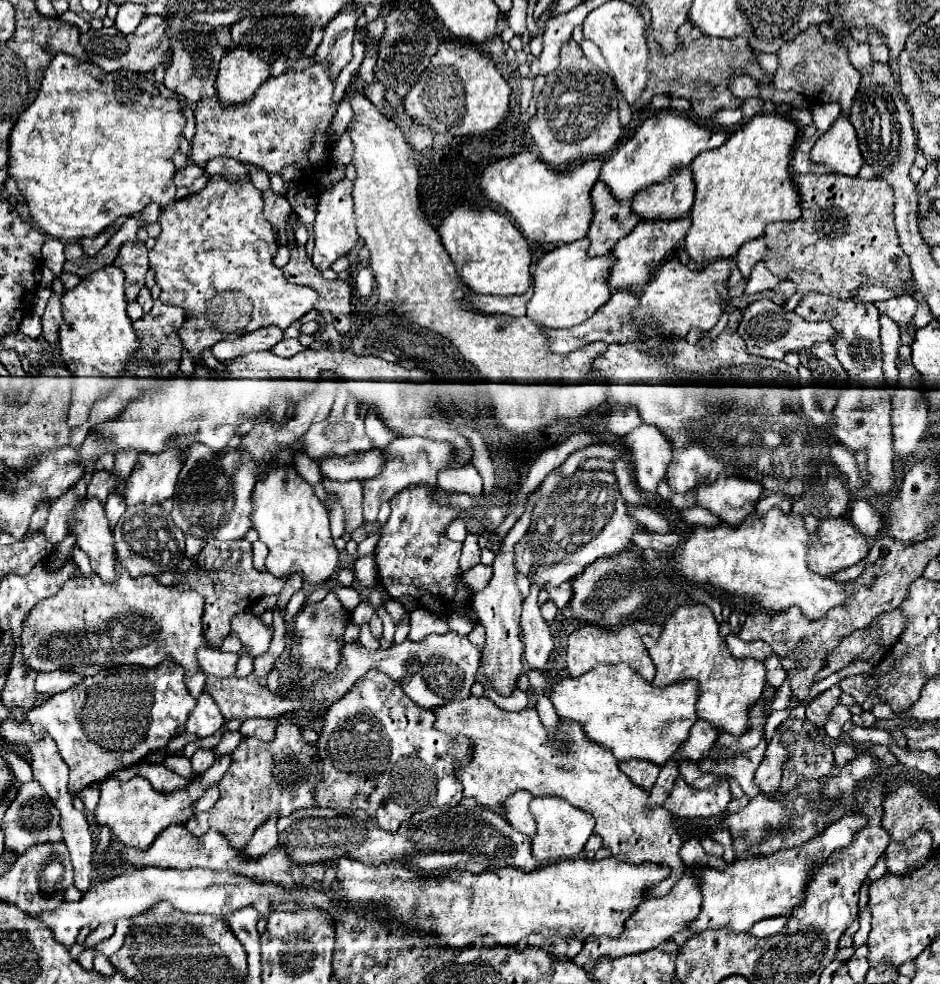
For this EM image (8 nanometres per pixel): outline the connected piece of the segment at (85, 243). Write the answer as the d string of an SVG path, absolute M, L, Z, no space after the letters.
M110 227L110 229L106 229L104 233L100 233L100 235L92 237L92 239L82 239L80 245L82 245L84 253L86 253L86 255L96 255L96 253L108 243L108 239L112 237L112 233L114 233L114 229Z

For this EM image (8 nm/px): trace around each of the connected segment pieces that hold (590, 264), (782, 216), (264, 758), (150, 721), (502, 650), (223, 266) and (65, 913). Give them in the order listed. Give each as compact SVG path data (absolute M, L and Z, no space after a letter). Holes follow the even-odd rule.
M588 237L564 243L546 253L534 267L534 297L530 299L528 317L544 327L562 329L574 327L582 321L590 319L602 305L606 305L612 297L612 289L606 285L610 267L614 265L612 255L590 257L588 255L590 241Z
M758 113L738 131L734 131L722 147L704 151L692 161L690 167L696 181L696 201L692 207L692 227L688 229L688 235L684 239L686 251L692 261L702 265L706 261L734 257L746 241L762 237L768 223L796 221L800 217L800 195L790 173L790 161L798 131L798 125L784 115Z
M284 717L278 719L276 739L272 743L256 741L254 737L244 737L238 749L232 753L232 767L220 781L220 799L218 803L204 813L196 813L186 829L196 837L208 833L210 829L220 831L232 847L244 849L252 839L252 833L268 815L290 815L294 809L314 807L312 803L312 787L318 777L306 777L308 773L316 773L316 747L308 745L300 729L292 723L286 723Z
M164 659L160 665L152 669L122 665L92 677L84 677L80 685L50 697L38 707L32 707L28 711L28 721L34 733L38 735L48 733L54 739L62 759L70 769L68 793L78 795L84 787L102 783L104 779L112 777L118 769L140 763L150 751L164 749L172 739L174 729L186 723L194 707L196 707L196 699L190 695L190 691L184 685L184 669L176 665L172 659Z
M552 471L544 483L536 489L536 493L530 495L532 503L528 507L528 511L522 515L522 519L510 529L510 533L504 537L504 543L500 547L500 553L496 555L494 559L494 575L492 575L492 581L490 585L484 589L484 591L478 591L474 593L472 597L472 609L476 611L480 623L486 627L486 647L482 649L482 669L484 669L484 675L486 679L490 681L490 685L494 687L496 693L500 693L502 697L510 697L514 687L516 687L516 681L522 673L522 651L524 651L524 645L520 641L520 611L522 611L522 595L516 587L516 581L514 581L514 575L516 575L516 569L514 569L514 545L524 537L524 531L528 531L528 525L530 525L530 515L532 515L532 505L540 499L540 497L546 497L552 493L552 489L560 483L560 471Z
M226 175L210 177L202 191L164 207L160 211L158 223L162 233L150 251L150 269L156 271L156 283L162 287L160 301L164 305L176 305L184 309L184 323L178 329L178 335L196 369L204 367L200 353L204 349L212 349L218 341L234 341L244 333L274 323L280 329L288 329L290 323L306 315L316 303L316 291L288 283L282 275L282 269L272 263L272 257L276 255L276 239L272 225L262 213L262 191L252 185L248 175L236 183L232 183ZM202 303L208 303L208 311L202 311Z
M142 867L132 873L122 873L106 881L94 881L86 892L80 891L74 885L65 890L66 898L62 907L54 911L44 911L38 919L52 931L52 937L66 947L76 943L76 935L88 923L108 923L118 919L130 919L142 915L152 905L160 901L170 901L176 909L186 913L208 913L226 919L238 909L254 905L260 897L266 897L272 905L286 903L292 895L274 885L258 879L248 879L244 875L228 873L228 871L210 871L210 869L160 869L160 867Z

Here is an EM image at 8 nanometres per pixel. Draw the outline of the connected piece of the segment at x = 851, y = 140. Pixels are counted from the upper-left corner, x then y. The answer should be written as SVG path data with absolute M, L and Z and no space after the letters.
M840 117L814 145L810 159L832 167L840 175L858 175L862 167L862 155L858 149L856 131L848 117Z

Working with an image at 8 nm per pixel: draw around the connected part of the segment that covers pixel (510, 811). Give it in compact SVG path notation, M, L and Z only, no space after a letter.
M518 791L516 795L508 797L504 803L504 809L500 809L502 817L520 833L528 835L530 839L536 835L536 821L528 809L528 803L534 797L528 795L528 791Z

